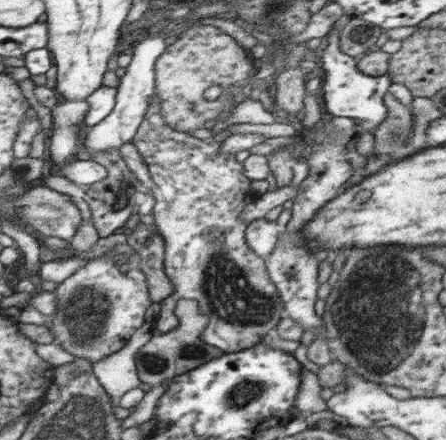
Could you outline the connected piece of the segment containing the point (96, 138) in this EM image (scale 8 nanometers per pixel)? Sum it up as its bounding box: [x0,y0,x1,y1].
[84,31,166,152]

